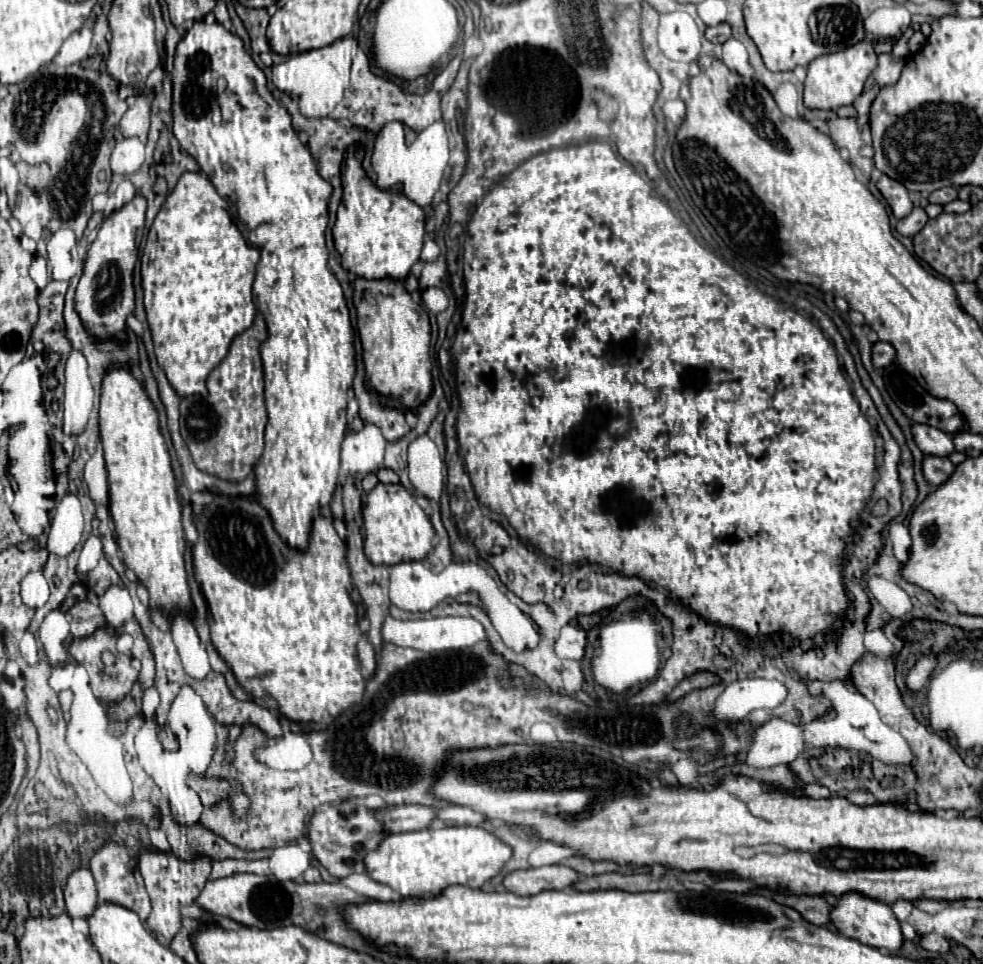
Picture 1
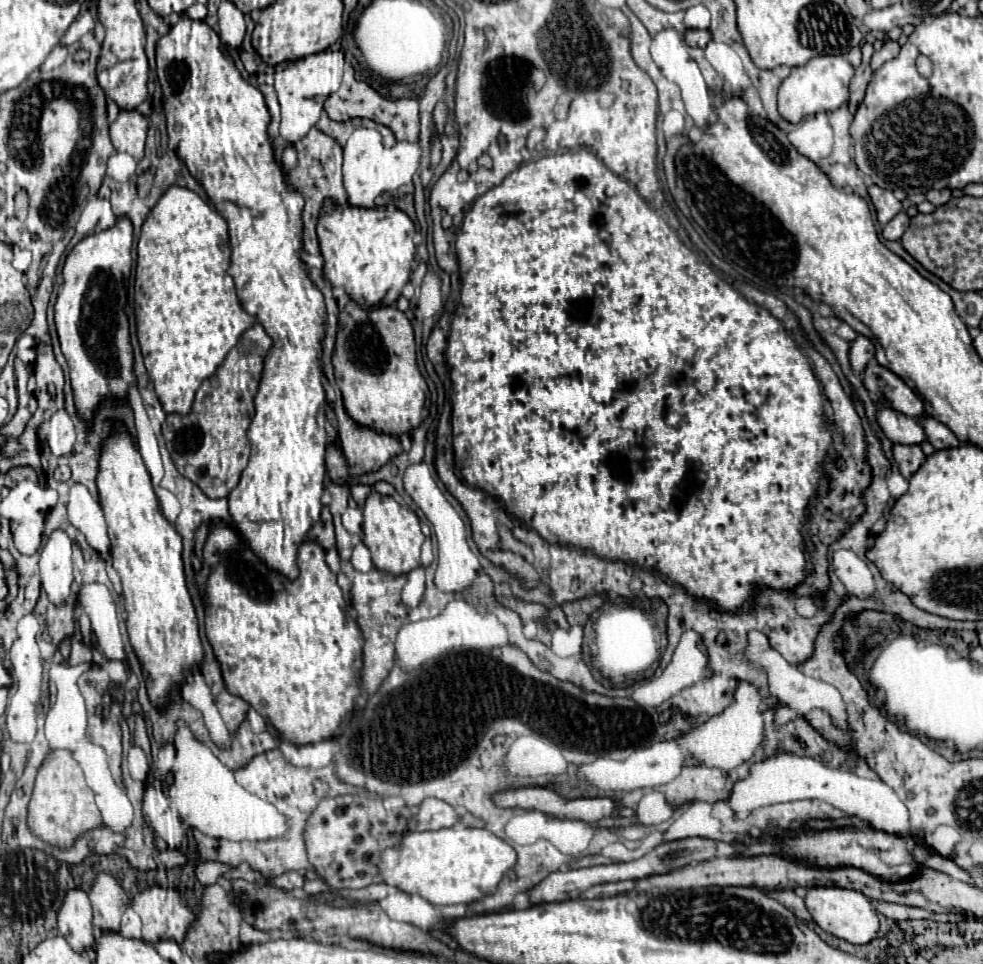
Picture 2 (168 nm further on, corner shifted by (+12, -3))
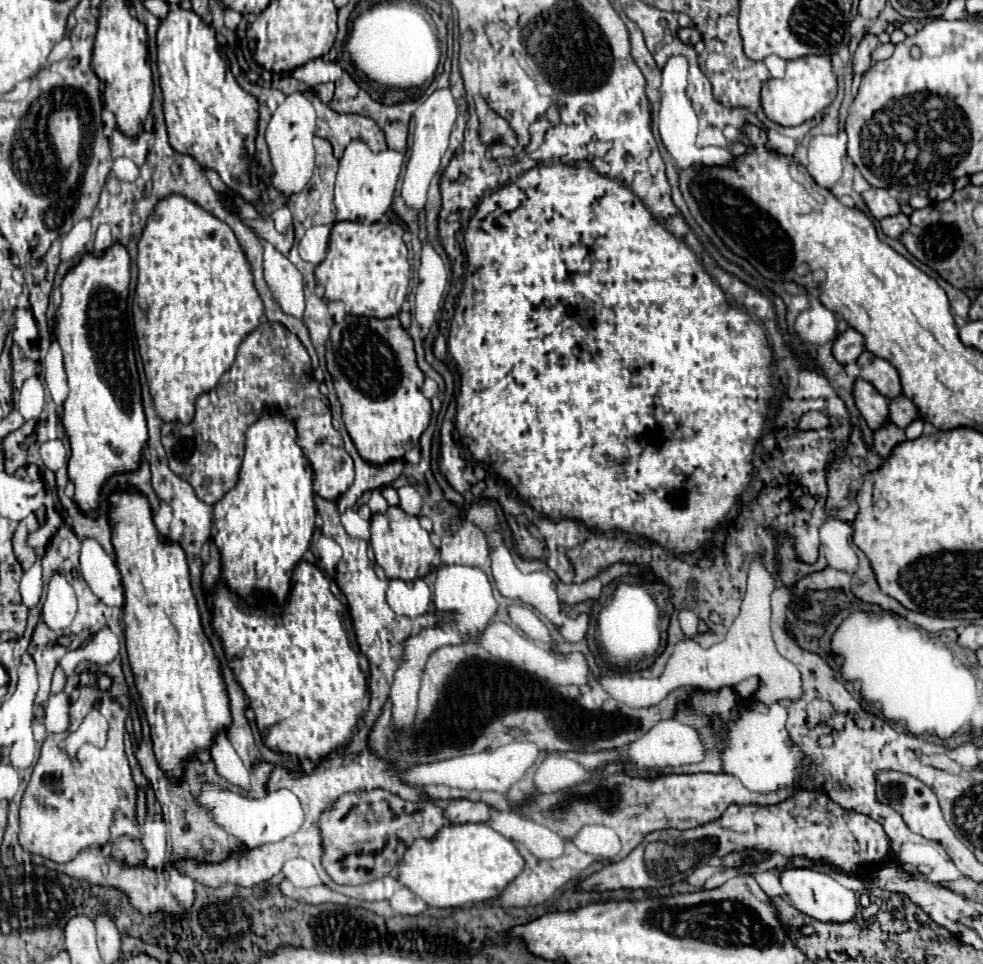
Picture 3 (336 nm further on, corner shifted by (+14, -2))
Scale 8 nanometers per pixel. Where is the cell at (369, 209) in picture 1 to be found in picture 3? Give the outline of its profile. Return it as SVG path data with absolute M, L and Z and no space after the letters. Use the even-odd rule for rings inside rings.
M361 222L333 224L327 256L315 268L315 276L325 288L325 298L345 302L347 314L373 318L395 316L407 296L411 278L409 252L403 234L405 230L391 222L389 226L383 226L381 222L371 226Z

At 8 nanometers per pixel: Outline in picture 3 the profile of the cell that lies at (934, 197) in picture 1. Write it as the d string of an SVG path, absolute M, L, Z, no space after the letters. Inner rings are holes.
M939 184L939 186L933 186L933 188L929 190L929 200L931 200L931 202L943 202L943 200L947 200L951 194L953 194L953 184Z

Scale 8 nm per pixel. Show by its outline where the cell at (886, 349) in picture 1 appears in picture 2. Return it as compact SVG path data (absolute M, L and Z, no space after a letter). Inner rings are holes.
M857 335L857 339L851 341L851 347L849 347L849 361L851 361L851 367L855 371L855 375L861 375L863 369L867 367L869 359L875 355L875 345L871 345L871 341L863 335Z

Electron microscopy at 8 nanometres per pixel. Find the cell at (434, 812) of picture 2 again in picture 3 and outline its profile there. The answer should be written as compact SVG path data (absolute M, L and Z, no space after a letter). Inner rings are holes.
M455 800L445 808L445 818L451 824L463 824L463 822L485 822L491 816L491 808L483 802L471 802L471 800Z

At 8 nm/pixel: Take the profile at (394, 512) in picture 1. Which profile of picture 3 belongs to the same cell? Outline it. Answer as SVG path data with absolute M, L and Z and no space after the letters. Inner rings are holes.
M389 506L383 514L373 514L369 542L375 552L375 562L383 568L387 578L399 578L405 582L421 578L429 574L437 558L437 548L433 546L429 532L419 526L419 520L415 516L405 514L399 506Z

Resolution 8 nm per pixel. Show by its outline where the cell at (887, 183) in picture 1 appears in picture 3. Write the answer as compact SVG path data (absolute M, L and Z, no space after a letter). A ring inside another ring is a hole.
M869 188L861 196L863 196L869 212L877 220L893 216L893 214L899 212L899 204L897 204L895 198L891 198L888 190L883 190L883 188Z

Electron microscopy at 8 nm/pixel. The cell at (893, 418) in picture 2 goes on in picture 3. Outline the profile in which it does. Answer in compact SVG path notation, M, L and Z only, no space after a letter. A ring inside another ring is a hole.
M861 378L855 380L855 404L871 430L877 430L881 428L881 424L891 422L889 420L889 400Z

